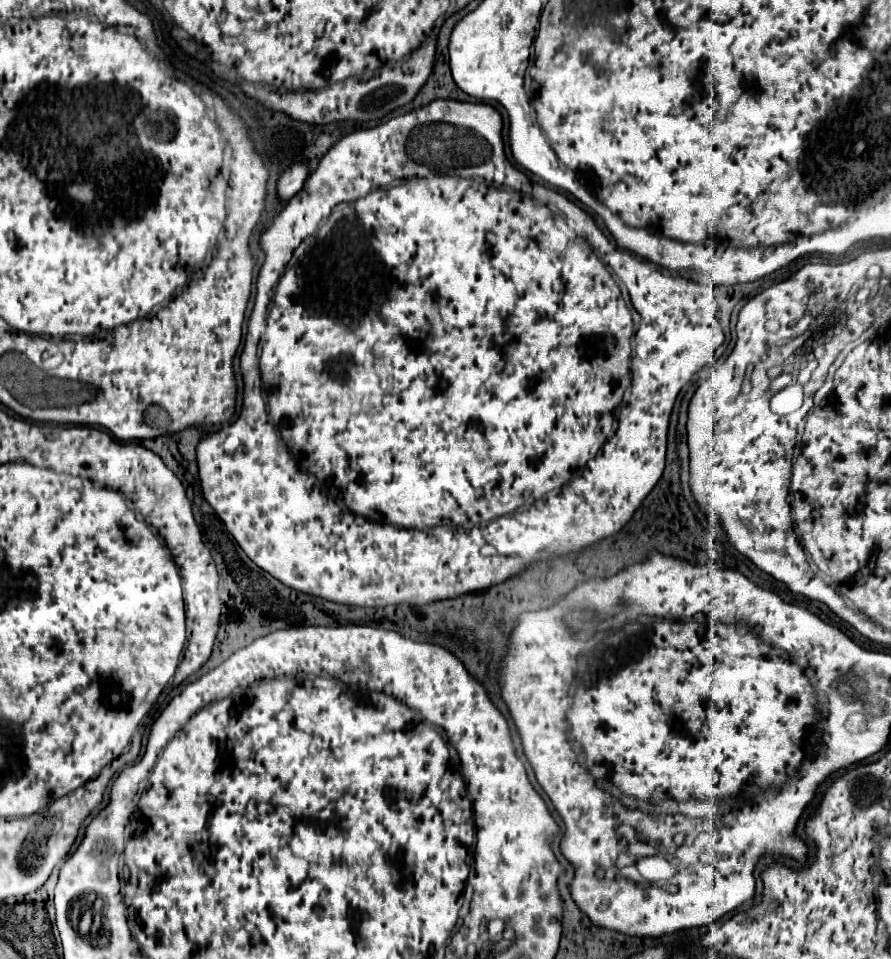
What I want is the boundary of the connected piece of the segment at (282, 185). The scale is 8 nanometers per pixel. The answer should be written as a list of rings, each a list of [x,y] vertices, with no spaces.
[[[298,161],[290,169],[286,169],[282,173],[282,177],[278,179],[278,195],[280,195],[280,199],[286,201],[292,195],[296,195],[302,189],[308,175],[310,175],[310,167],[308,167],[306,161]]]

